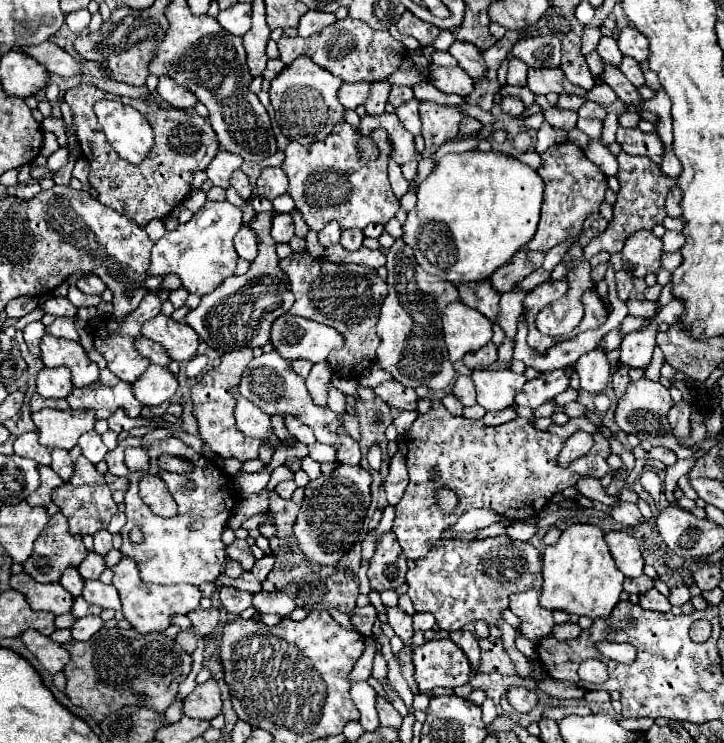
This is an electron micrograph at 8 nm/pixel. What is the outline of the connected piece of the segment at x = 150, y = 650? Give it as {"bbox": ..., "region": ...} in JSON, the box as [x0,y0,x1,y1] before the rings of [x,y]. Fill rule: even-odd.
{"bbox":[62,629,192,723],"region":[[[100,629],[92,639],[88,641],[74,641],[62,645],[70,653],[70,661],[64,667],[66,675],[66,695],[68,699],[86,709],[86,713],[96,719],[98,723],[108,717],[114,711],[120,711],[126,705],[138,705],[138,707],[150,707],[158,713],[164,713],[178,693],[178,685],[188,677],[192,669],[192,655],[186,653],[172,637],[166,637],[164,633],[136,633],[134,629]]]}

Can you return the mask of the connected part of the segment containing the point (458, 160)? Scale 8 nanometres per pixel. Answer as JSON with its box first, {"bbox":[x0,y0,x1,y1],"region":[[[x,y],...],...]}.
{"bbox":[402,153,544,285],"region":[[[504,153],[444,155],[420,183],[418,205],[408,213],[402,239],[414,249],[414,259],[424,271],[454,285],[486,281],[534,237],[542,191],[544,183],[538,173]]]}

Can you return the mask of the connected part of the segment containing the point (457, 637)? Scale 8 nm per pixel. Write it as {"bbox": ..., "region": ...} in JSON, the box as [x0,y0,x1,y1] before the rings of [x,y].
{"bbox":[450,631,480,673],"region":[[[454,631],[450,633],[450,639],[464,651],[464,655],[468,657],[470,665],[472,665],[472,673],[478,673],[478,665],[480,665],[480,647],[476,637],[470,631]]]}

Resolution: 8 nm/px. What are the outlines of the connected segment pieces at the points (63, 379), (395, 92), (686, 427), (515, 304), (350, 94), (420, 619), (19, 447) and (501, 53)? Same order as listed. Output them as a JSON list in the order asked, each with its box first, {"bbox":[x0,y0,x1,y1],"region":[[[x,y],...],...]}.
[{"bbox":[36,369,72,399],"region":[[[40,369],[36,377],[36,391],[42,397],[52,397],[52,399],[62,399],[72,391],[72,381],[70,381],[70,369]]]},{"bbox":[388,87,414,107],"region":[[[392,87],[390,89],[390,97],[388,97],[388,101],[394,105],[394,107],[400,107],[402,103],[406,103],[408,99],[412,99],[414,97],[414,91],[412,91],[412,87]]]},{"bbox":[668,403,690,439],"region":[[[678,403],[668,413],[668,423],[672,427],[674,437],[686,439],[690,435],[690,407],[684,403]]]},{"bbox":[498,289,525,340],"region":[[[516,289],[500,297],[498,323],[509,340],[516,340],[517,319],[523,313],[522,303],[525,296],[524,289]]]},{"bbox":[338,81,370,109],"region":[[[358,81],[358,83],[342,83],[338,89],[338,101],[342,101],[344,107],[356,109],[358,105],[364,105],[368,97],[368,87],[370,83]]]},{"bbox":[414,613,434,631],"region":[[[416,613],[414,617],[414,629],[422,629],[422,631],[428,631],[434,627],[434,615],[432,613]]]},{"bbox":[14,433,50,465],"region":[[[24,433],[14,441],[14,453],[34,459],[38,465],[50,465],[50,451],[38,443],[38,433]]]},{"bbox":[482,31,522,79],"region":[[[506,31],[506,35],[502,39],[498,39],[494,47],[490,47],[482,53],[484,61],[488,65],[488,79],[496,79],[496,71],[498,71],[500,63],[506,59],[508,51],[512,49],[512,45],[518,39],[522,39],[522,31]]]}]

